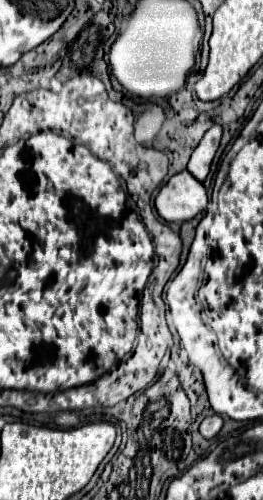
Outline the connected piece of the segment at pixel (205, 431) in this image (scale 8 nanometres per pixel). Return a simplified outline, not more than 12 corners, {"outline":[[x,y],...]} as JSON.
{"outline":[[219,415],[205,417],[199,431],[205,439],[213,439],[223,427]]}

